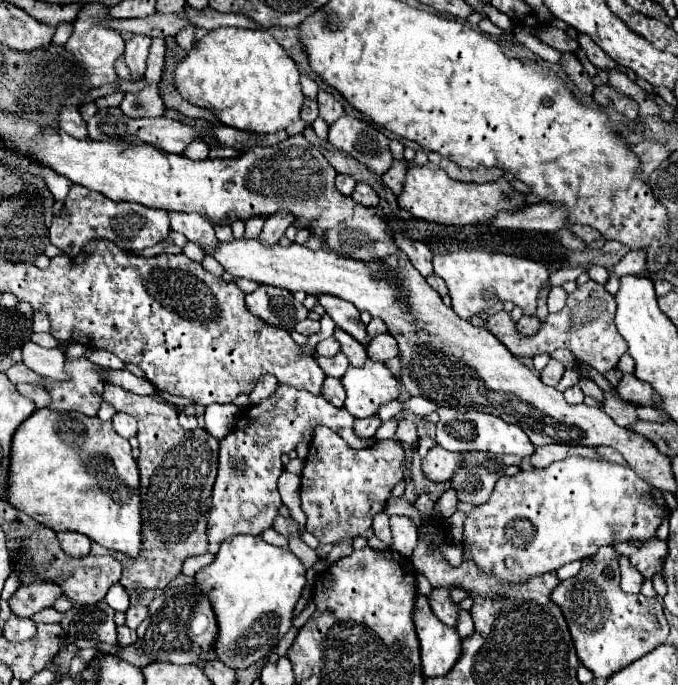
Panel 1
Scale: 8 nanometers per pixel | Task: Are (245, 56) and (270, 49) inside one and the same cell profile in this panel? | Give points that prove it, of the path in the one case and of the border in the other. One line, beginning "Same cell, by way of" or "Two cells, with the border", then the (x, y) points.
Same cell, by way of (247, 44)

